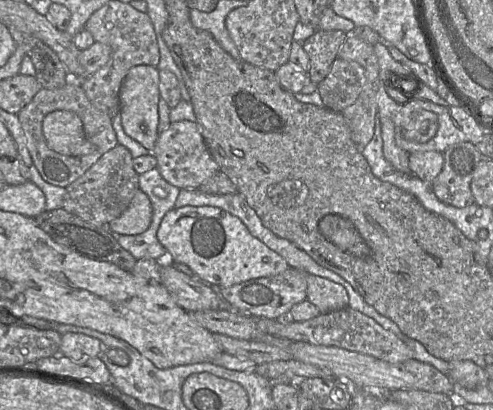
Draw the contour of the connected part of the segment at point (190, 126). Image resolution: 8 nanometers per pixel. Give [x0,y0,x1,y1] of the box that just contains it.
[151,121,219,189]

